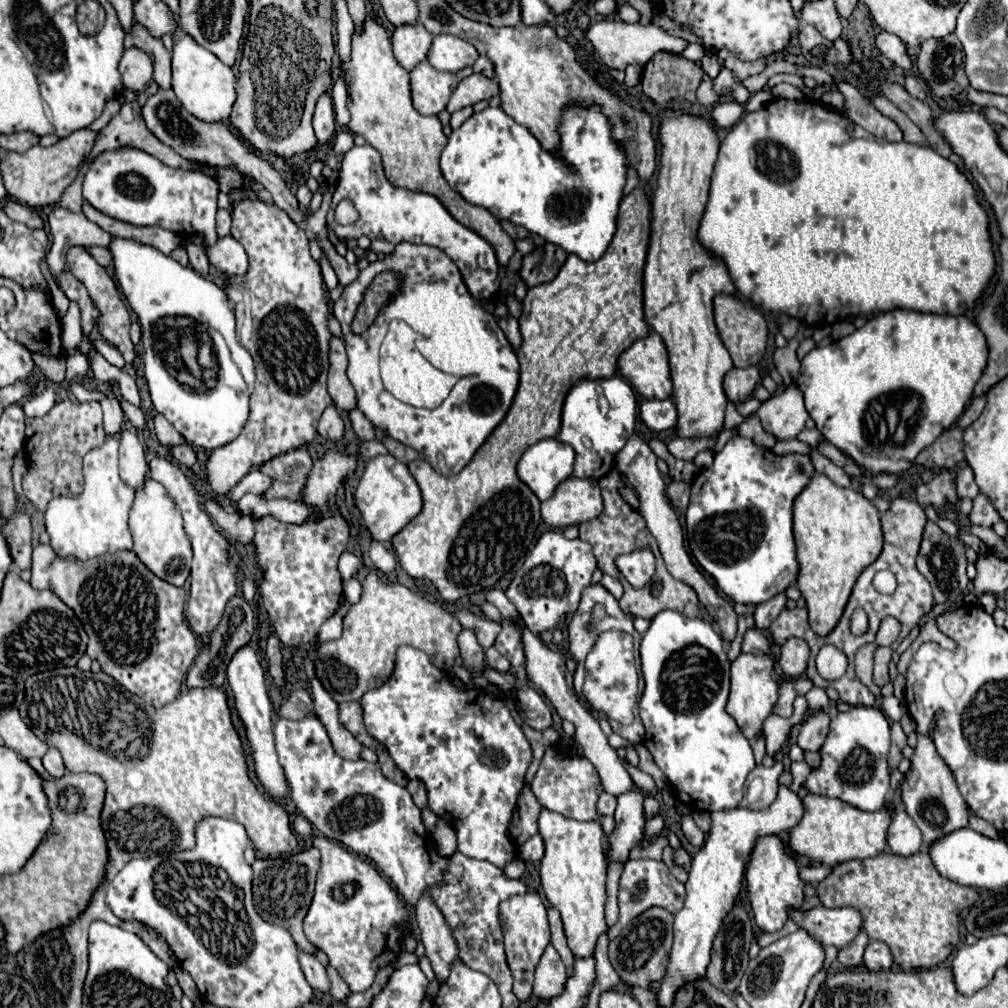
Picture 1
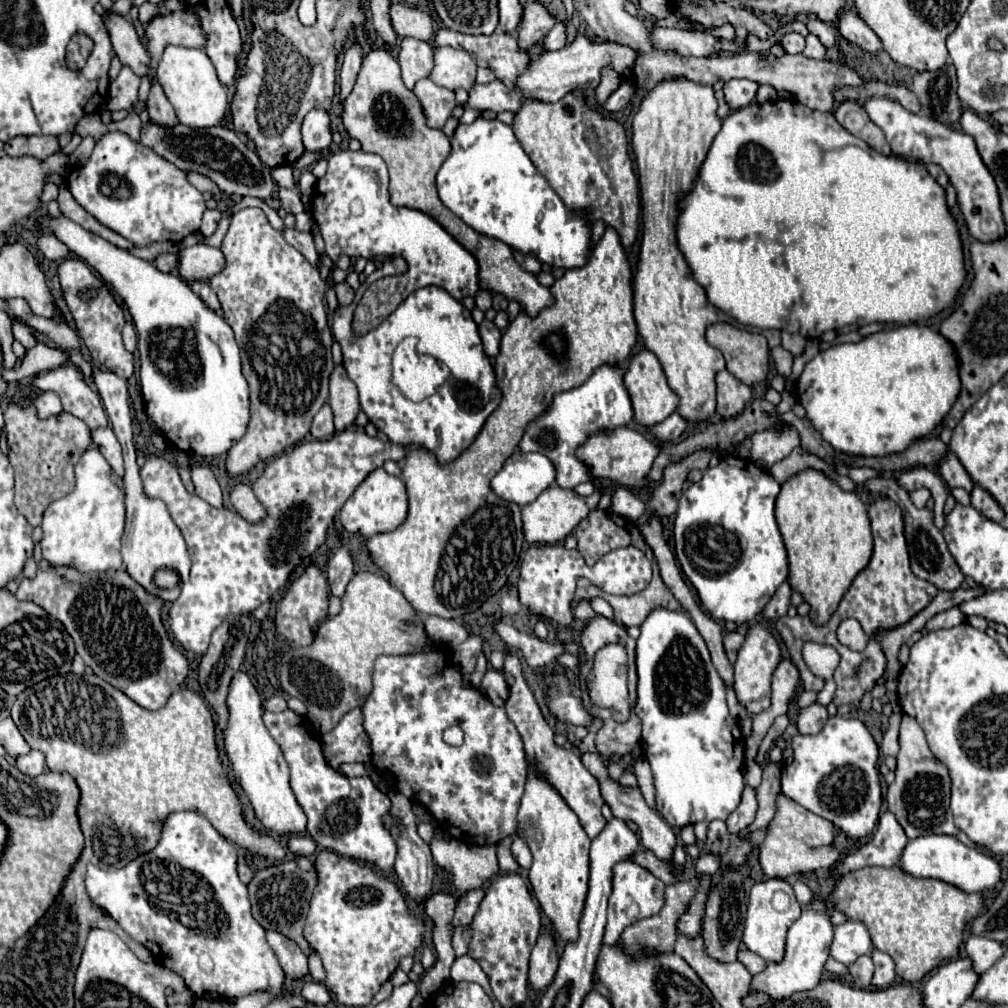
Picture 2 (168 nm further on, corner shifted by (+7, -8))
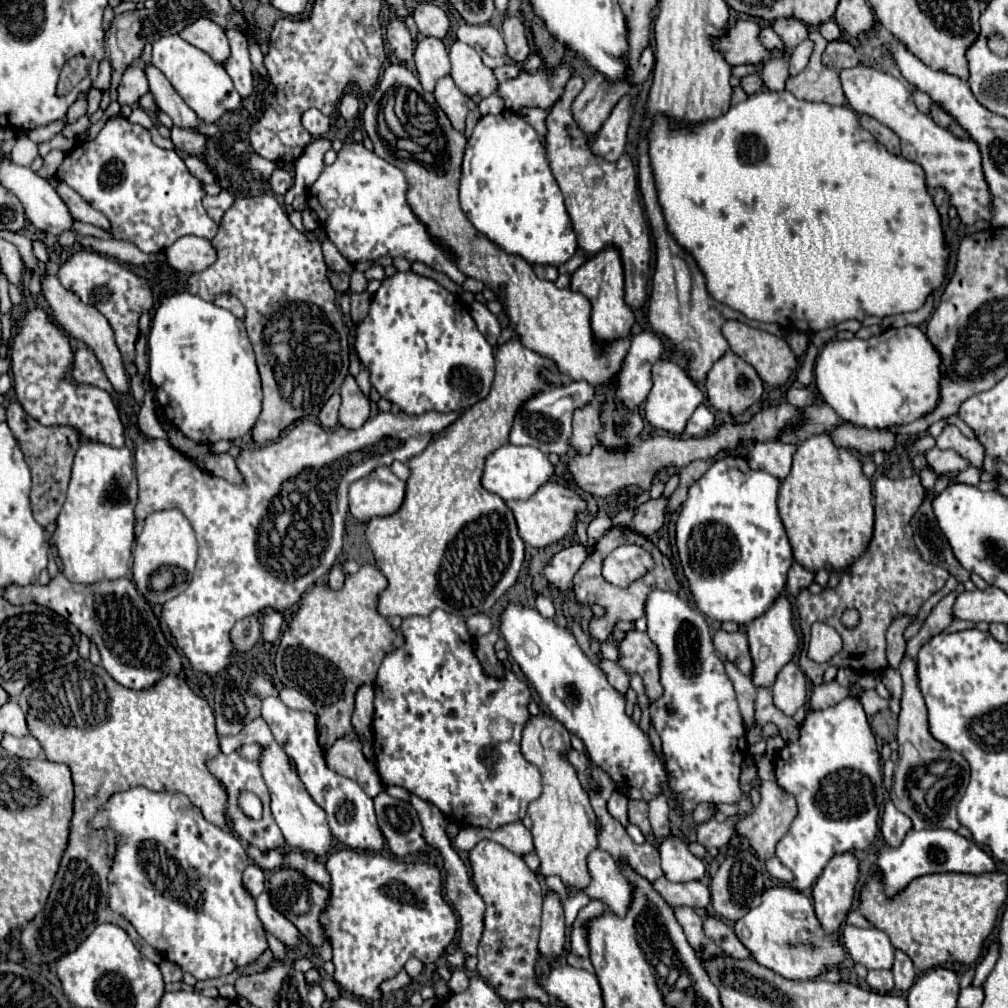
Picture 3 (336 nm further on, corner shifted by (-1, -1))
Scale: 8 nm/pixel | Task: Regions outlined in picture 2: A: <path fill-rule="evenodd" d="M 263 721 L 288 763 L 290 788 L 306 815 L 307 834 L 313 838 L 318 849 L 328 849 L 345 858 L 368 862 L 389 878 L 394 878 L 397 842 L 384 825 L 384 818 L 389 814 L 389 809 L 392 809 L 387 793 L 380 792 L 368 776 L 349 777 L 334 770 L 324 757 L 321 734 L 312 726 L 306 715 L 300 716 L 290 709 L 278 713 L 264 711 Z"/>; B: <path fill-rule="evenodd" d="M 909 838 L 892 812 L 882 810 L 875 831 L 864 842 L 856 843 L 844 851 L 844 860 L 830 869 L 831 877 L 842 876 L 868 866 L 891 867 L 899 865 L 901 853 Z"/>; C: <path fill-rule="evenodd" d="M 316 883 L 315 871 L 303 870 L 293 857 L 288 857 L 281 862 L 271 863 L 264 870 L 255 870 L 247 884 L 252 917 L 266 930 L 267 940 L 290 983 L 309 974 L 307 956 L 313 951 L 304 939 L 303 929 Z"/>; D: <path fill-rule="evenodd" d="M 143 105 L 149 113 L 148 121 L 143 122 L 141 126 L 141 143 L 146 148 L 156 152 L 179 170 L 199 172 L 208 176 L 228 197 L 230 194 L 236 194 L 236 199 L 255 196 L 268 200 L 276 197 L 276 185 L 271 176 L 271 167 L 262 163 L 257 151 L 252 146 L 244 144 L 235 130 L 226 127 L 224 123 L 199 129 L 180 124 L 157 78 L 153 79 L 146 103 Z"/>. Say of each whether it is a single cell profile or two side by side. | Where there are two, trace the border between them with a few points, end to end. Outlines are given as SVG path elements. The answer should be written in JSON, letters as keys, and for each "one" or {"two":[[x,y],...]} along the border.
{"A":"one","B":"one","C":{"two":[[266,931],[274,930],[283,933],[306,956]]},"D":{"two":[[149,119],[168,126],[179,123]]}}

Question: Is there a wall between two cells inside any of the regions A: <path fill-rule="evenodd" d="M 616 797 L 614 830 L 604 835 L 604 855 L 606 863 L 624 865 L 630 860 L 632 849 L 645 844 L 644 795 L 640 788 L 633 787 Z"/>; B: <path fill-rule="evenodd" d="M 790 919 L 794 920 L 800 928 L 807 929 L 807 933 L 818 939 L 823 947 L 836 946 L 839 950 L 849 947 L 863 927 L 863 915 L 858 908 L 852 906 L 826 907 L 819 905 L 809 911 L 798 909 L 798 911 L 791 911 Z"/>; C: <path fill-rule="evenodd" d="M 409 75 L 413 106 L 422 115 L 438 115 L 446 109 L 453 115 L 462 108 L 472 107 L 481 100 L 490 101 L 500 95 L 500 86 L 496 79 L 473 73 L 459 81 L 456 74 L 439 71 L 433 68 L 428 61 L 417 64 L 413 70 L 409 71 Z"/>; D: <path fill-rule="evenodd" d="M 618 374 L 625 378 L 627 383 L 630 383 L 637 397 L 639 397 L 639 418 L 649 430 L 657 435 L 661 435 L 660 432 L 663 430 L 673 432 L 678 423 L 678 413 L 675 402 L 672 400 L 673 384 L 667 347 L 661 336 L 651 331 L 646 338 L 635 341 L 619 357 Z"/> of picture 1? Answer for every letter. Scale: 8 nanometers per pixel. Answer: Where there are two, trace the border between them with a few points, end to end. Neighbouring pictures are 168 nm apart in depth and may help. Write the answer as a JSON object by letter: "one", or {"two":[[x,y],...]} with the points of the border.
{"A":"one","B":"one","C":{"two":[[460,81],[453,89],[446,108]]},"D":{"two":[[671,399],[655,399],[639,400]]}}

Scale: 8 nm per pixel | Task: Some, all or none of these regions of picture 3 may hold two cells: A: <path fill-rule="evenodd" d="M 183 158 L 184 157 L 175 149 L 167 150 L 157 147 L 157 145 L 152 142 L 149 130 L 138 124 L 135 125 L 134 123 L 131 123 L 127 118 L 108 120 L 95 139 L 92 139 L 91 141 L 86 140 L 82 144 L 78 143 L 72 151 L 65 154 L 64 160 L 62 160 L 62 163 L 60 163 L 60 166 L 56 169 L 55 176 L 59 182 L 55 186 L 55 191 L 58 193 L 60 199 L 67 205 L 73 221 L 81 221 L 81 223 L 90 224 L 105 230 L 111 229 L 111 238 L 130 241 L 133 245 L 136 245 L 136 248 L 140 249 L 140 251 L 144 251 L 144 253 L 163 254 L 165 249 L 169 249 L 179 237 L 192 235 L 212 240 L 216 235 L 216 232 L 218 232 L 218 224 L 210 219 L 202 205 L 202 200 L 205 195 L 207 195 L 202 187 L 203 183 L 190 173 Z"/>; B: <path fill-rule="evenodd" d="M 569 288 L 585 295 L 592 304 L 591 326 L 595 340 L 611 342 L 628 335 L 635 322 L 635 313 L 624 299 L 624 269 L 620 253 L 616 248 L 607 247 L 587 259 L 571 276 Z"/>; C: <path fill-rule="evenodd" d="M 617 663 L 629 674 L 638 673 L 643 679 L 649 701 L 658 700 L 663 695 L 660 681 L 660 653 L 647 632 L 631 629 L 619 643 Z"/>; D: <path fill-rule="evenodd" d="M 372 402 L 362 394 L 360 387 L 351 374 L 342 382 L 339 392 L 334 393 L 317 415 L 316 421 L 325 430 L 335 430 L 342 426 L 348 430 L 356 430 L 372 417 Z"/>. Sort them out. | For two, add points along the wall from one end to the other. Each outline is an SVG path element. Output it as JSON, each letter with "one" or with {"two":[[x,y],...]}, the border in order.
{"A":{"two":[[59,181],[62,180],[71,186],[94,208],[98,209],[107,218],[111,228]]},"B":"one","C":"one","D":{"two":[[339,392],[340,404],[337,414],[339,425]]}}

